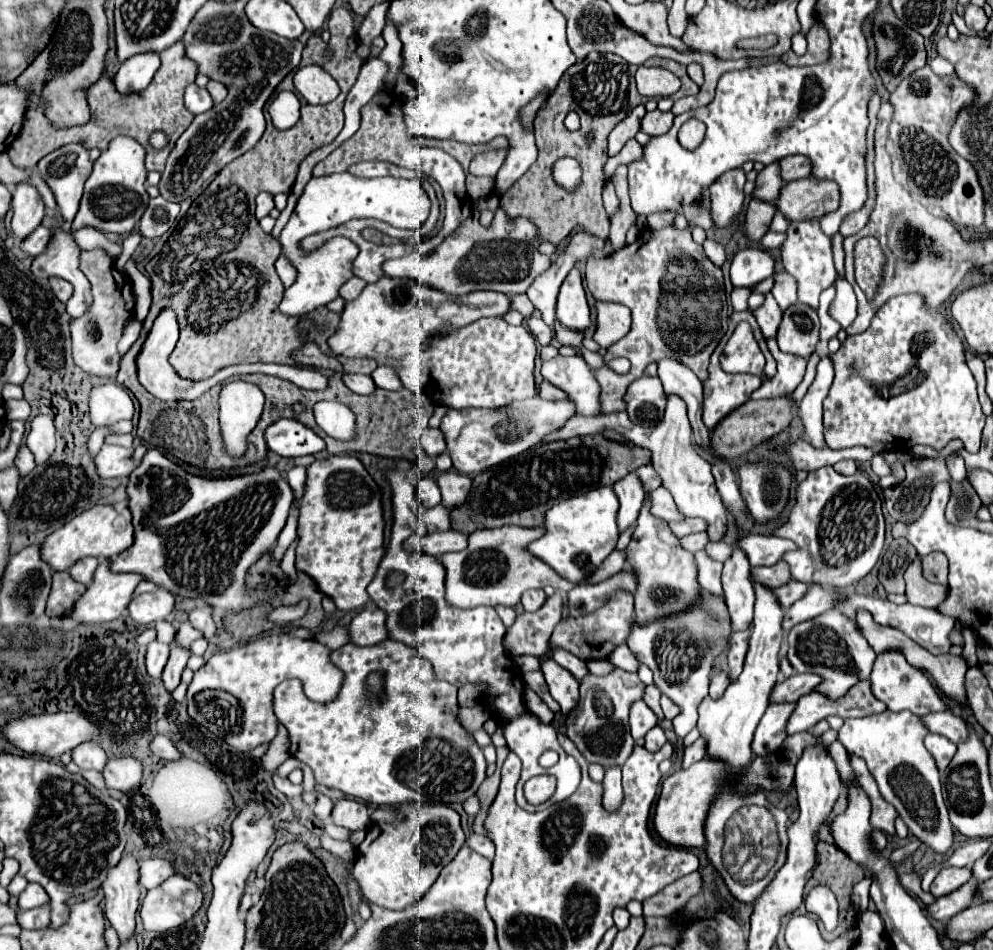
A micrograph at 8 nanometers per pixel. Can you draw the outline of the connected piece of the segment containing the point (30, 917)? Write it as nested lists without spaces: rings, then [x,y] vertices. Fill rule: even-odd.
[[[10,896],[9,907],[16,912],[19,925],[23,929],[45,929],[51,923],[49,903],[45,903],[41,907],[35,907],[35,909],[22,910],[17,907],[17,897]]]

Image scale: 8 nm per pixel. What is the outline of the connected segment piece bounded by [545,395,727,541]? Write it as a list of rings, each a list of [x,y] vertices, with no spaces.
[[[667,395],[667,409],[663,419],[655,427],[641,427],[633,425],[627,417],[625,411],[621,413],[609,413],[609,415],[599,415],[599,417],[583,417],[575,415],[573,419],[567,421],[567,425],[551,435],[545,437],[545,441],[557,441],[557,439],[571,439],[571,437],[583,437],[583,435],[595,435],[603,431],[603,427],[611,427],[613,431],[619,431],[625,439],[633,441],[639,447],[645,447],[653,453],[651,465],[661,477],[661,485],[671,491],[675,505],[681,515],[685,517],[699,517],[707,523],[707,535],[709,541],[719,541],[725,531],[727,531],[727,509],[723,507],[721,495],[715,487],[715,479],[711,473],[711,463],[695,449],[691,447],[691,425],[687,419],[687,407],[683,405],[683,399],[677,395]]]

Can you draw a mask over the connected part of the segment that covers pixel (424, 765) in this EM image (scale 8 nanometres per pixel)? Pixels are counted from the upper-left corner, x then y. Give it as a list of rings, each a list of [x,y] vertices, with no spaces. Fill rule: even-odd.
[[[385,639],[383,643],[379,645],[371,645],[371,647],[357,647],[357,645],[343,645],[335,651],[331,651],[329,655],[331,663],[335,667],[339,667],[345,675],[343,679],[343,685],[337,693],[337,697],[331,701],[331,703],[315,703],[315,701],[309,701],[303,692],[302,683],[298,679],[287,679],[283,683],[277,685],[275,689],[275,707],[277,707],[277,719],[279,723],[283,723],[289,731],[289,737],[291,737],[291,747],[289,747],[289,753],[299,759],[301,763],[309,765],[313,775],[315,775],[315,783],[317,785],[325,785],[325,787],[331,787],[331,789],[339,789],[341,793],[345,795],[351,795],[355,799],[361,799],[365,803],[373,803],[373,805],[403,805],[403,803],[409,803],[409,801],[415,801],[415,803],[463,803],[467,797],[475,795],[479,785],[483,783],[485,779],[485,769],[487,769],[487,763],[485,763],[485,757],[483,757],[483,751],[481,747],[475,743],[473,735],[467,733],[461,723],[457,721],[457,709],[459,709],[459,703],[457,703],[457,687],[453,687],[451,683],[447,681],[437,681],[435,675],[433,675],[433,669],[431,669],[431,663],[427,663],[427,659],[419,657],[417,651],[413,647],[405,647],[403,643],[397,643],[393,639]],[[373,671],[383,671],[385,673],[385,697],[383,701],[375,701],[367,695],[365,691],[365,679],[369,673]]]

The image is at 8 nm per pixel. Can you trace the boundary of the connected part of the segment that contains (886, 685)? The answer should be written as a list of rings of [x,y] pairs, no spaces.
[[[885,651],[879,653],[875,659],[875,667],[871,671],[871,691],[873,695],[883,701],[891,711],[911,711],[915,715],[927,715],[933,711],[945,711],[945,701],[933,687],[933,683],[913,665],[909,665],[899,651]]]

